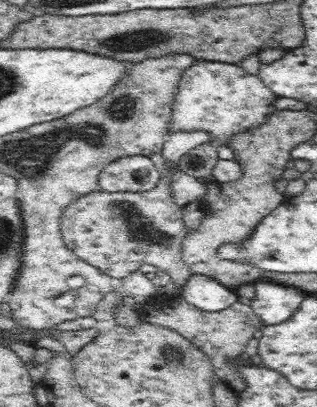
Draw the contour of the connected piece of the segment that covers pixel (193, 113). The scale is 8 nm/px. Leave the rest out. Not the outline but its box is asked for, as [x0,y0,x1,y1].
[175,61,276,146]

